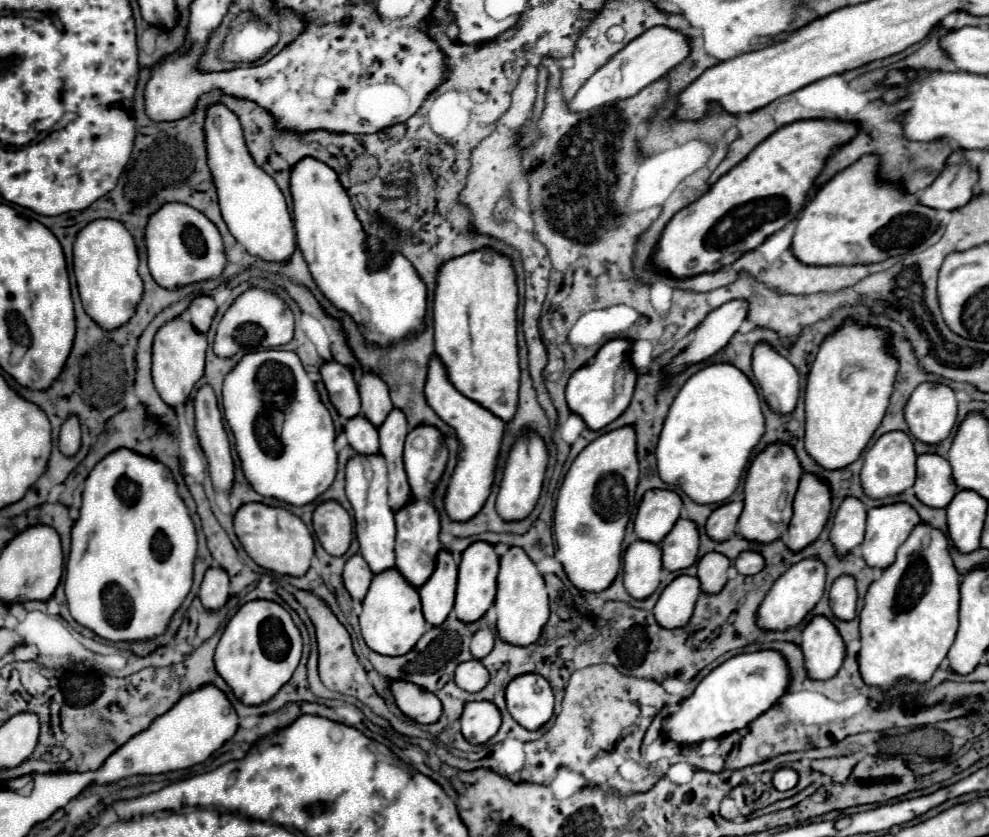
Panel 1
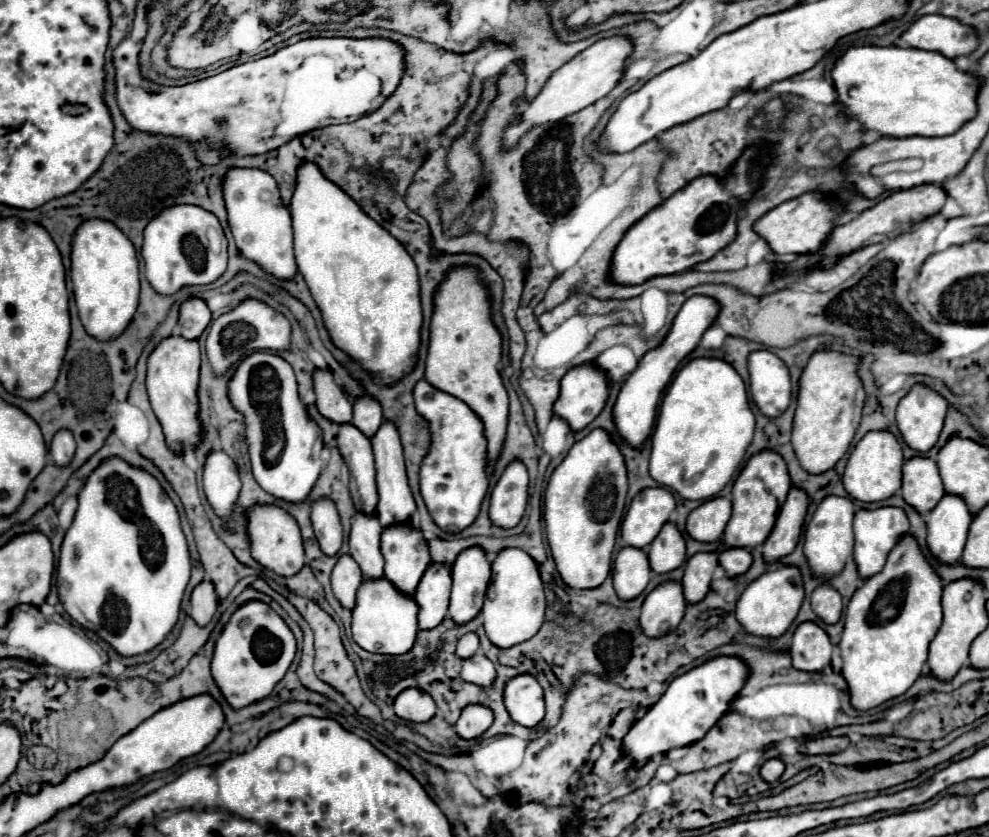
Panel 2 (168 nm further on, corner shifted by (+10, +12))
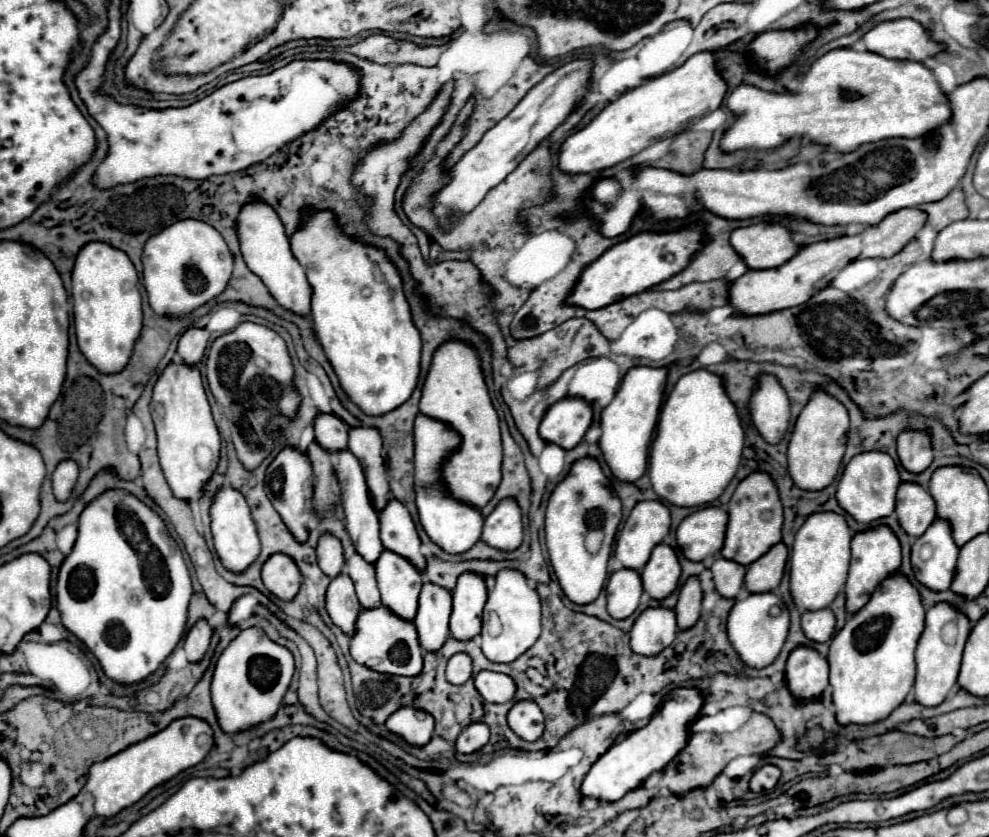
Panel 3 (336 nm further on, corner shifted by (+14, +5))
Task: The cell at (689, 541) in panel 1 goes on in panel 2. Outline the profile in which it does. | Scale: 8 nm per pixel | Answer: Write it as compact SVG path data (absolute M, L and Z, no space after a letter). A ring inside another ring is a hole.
M666 523L658 537L648 545L648 561L654 573L670 573L686 561L686 545L680 531Z

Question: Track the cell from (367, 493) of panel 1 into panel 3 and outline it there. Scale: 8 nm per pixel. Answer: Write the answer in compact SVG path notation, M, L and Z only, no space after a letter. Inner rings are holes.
M354 552L344 564L344 572L352 578L352 582L356 586L356 596L358 596L362 608L374 608L380 604L374 564L366 562L358 552Z

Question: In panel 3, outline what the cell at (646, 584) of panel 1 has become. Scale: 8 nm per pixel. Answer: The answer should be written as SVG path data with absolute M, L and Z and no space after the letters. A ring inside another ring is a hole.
M622 568L614 572L608 580L608 612L612 618L628 618L640 604L642 596L642 580L636 570Z

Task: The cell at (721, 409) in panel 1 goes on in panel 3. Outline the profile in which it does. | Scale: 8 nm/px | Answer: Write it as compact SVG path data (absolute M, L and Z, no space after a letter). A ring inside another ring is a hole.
M708 370L688 372L676 382L674 390L666 398L660 412L656 438L650 448L650 466L648 466L652 488L662 500L674 506L688 506L688 508L704 506L716 500L730 484L730 480L738 470L742 450L744 450L744 430L742 430L736 406L726 394L722 378Z

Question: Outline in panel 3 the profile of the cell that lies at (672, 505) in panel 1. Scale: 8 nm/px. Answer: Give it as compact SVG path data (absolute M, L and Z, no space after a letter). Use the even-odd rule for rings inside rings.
M658 500L638 502L638 504L632 508L628 520L624 522L624 528L622 528L620 534L618 534L614 556L622 562L624 568L640 570L640 568L648 562L652 548L662 542L662 538L668 534L668 530L670 530L670 510L668 510L668 506L664 506L664 504L658 502Z

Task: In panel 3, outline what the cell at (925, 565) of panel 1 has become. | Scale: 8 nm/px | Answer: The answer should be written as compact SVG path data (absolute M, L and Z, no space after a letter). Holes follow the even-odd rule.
M900 572L886 576L870 600L854 612L832 638L828 664L836 718L846 724L872 724L886 718L908 696L914 676L914 652L926 626L920 590Z

